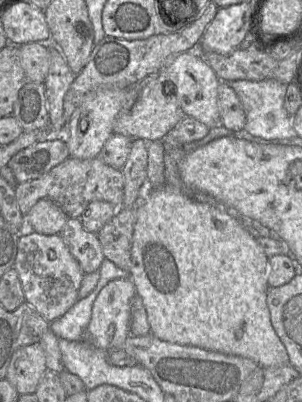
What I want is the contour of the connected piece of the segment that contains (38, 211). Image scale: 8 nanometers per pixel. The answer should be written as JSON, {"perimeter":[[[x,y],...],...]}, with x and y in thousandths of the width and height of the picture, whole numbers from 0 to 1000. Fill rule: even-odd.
{"perimeter":[[[169,495],[129,498],[83,535],[86,562],[146,585],[199,582],[225,542],[202,515]]]}

